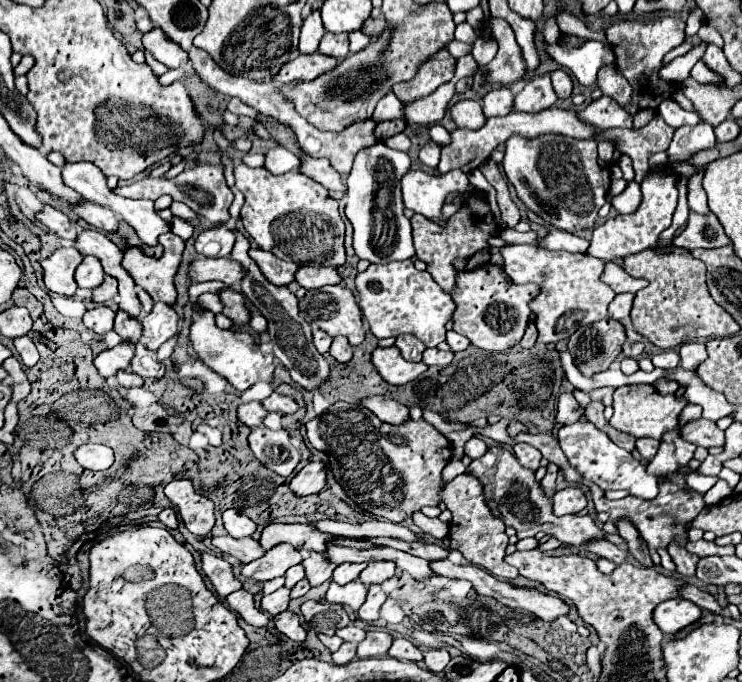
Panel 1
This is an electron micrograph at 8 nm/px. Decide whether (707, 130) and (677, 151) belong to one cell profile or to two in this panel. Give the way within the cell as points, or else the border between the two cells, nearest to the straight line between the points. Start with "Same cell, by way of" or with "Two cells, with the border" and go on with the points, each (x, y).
Same cell, by way of (693, 144)

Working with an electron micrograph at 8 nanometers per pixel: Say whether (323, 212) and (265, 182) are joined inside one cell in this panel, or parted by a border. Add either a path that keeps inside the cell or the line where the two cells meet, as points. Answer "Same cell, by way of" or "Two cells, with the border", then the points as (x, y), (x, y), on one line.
Same cell, by way of (289, 199)

